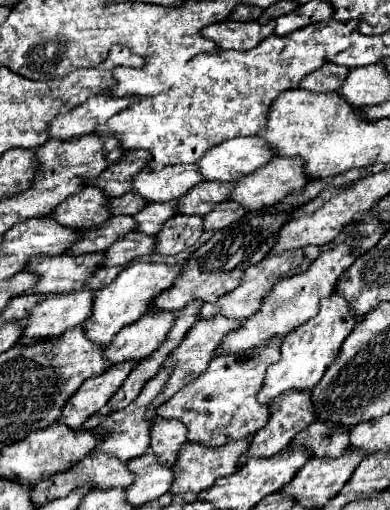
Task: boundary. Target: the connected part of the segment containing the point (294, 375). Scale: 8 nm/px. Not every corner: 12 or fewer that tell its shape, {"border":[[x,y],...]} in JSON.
{"border":[[340,295],[282,339],[258,401],[310,391],[358,321]]}

